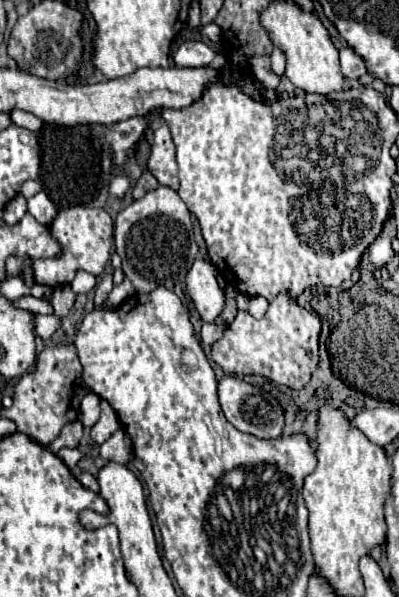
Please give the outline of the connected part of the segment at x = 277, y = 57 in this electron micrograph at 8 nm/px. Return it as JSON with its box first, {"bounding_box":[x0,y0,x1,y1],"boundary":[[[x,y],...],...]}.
{"bounding_box":[271,48,285,74],"boundary":[[[275,48],[273,54],[271,54],[271,68],[273,68],[275,74],[283,74],[285,72],[285,54],[279,48]]]}

